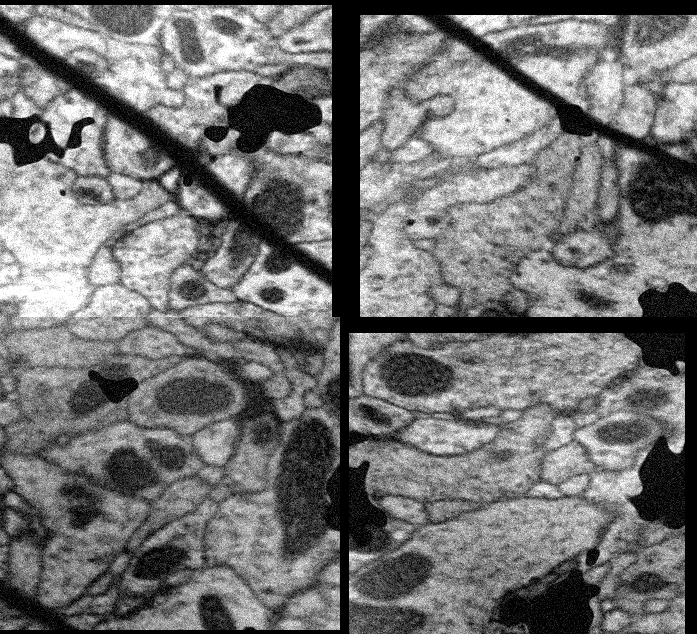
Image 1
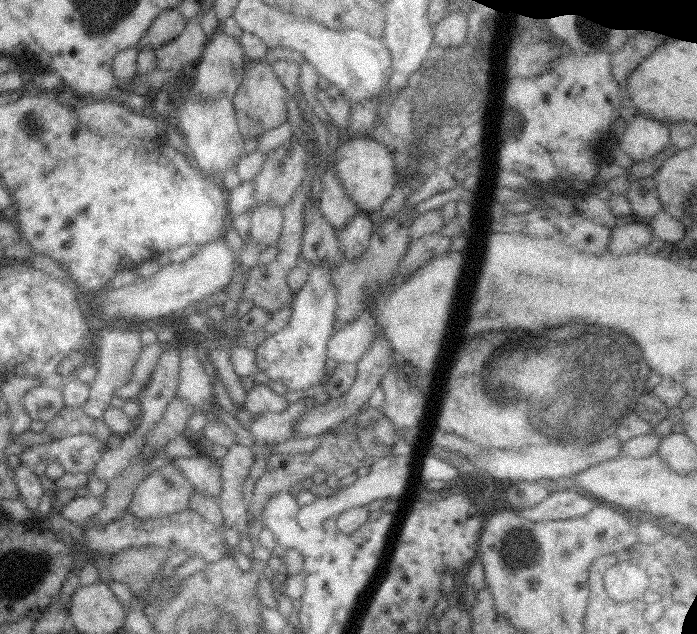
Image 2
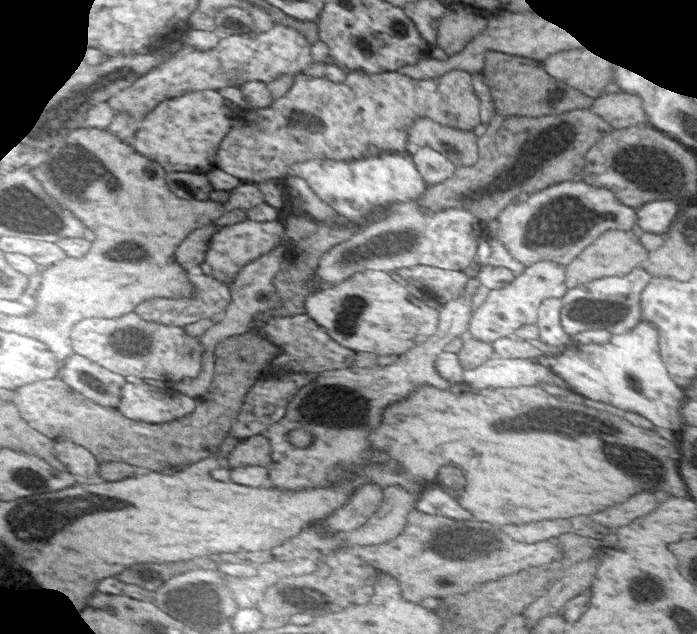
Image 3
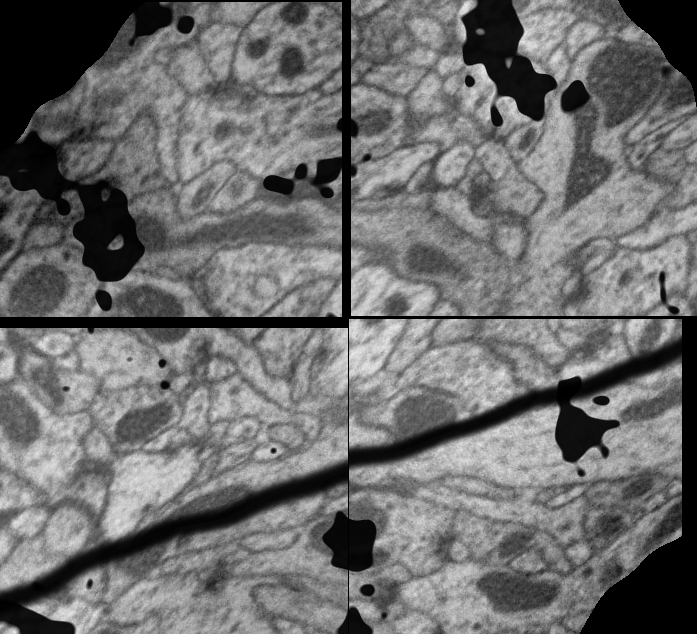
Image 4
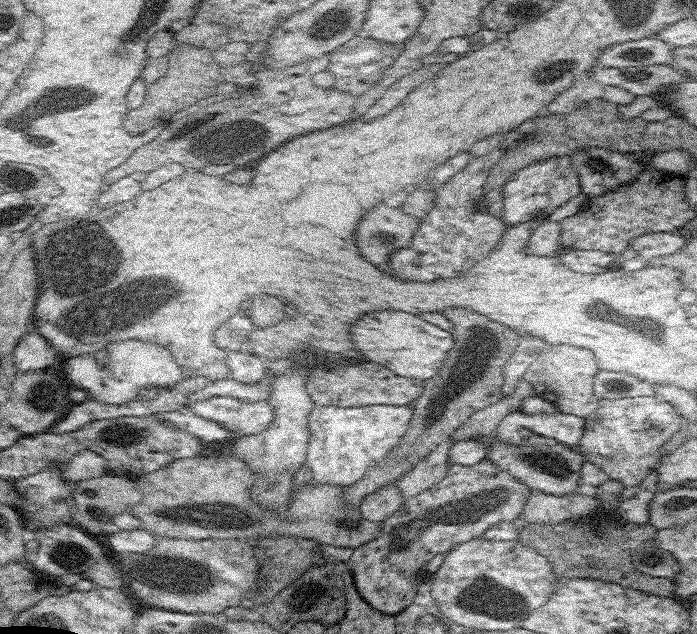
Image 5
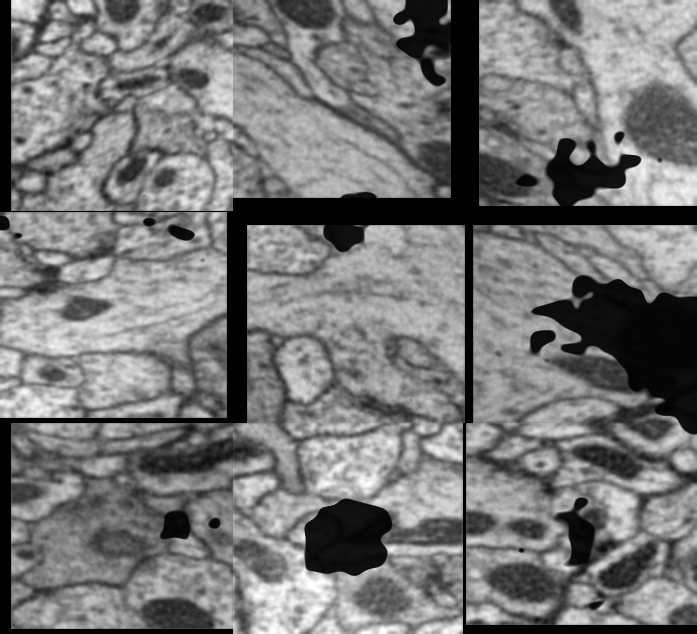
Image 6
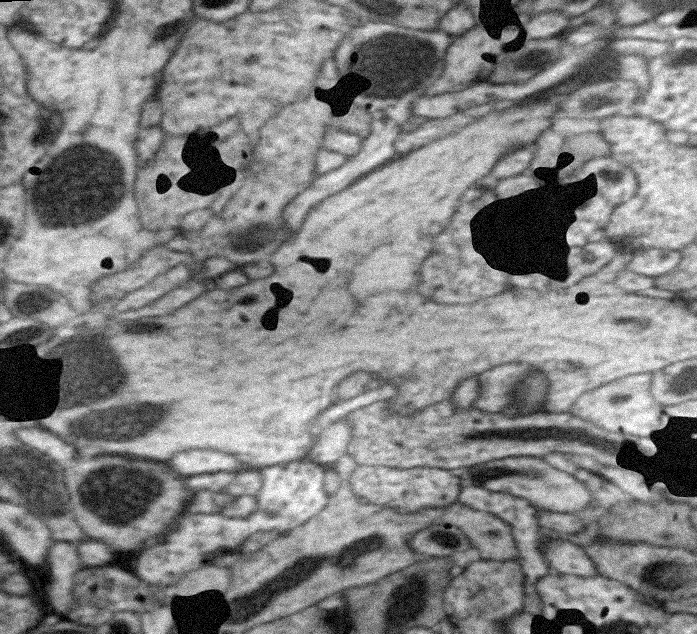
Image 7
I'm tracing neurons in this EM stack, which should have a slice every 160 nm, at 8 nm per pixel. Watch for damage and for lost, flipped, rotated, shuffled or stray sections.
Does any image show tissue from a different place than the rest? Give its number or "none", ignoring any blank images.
2

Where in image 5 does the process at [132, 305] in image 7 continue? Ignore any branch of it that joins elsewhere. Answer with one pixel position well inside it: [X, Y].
[126, 188]

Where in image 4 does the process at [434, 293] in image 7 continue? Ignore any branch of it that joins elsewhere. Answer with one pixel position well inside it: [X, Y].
[487, 383]

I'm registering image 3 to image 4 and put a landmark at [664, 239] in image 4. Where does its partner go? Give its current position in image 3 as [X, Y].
[79, 330]

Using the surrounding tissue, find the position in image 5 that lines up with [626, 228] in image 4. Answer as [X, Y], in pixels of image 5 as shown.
[648, 261]

